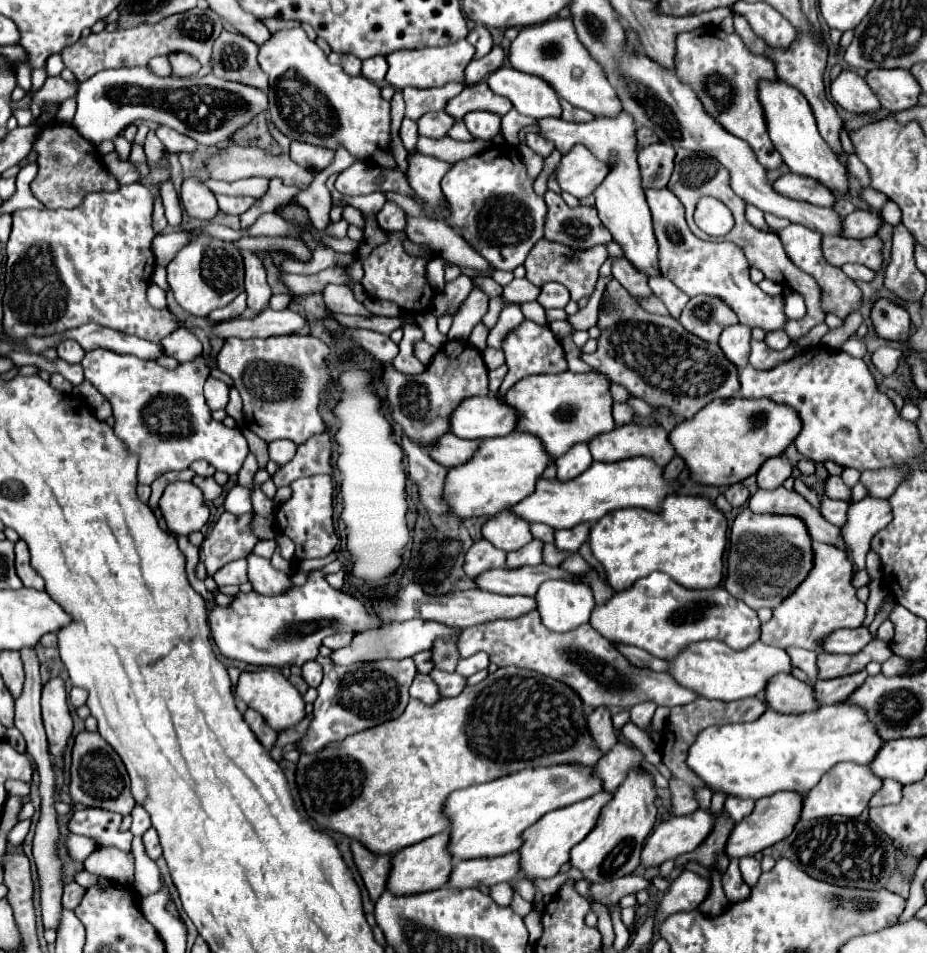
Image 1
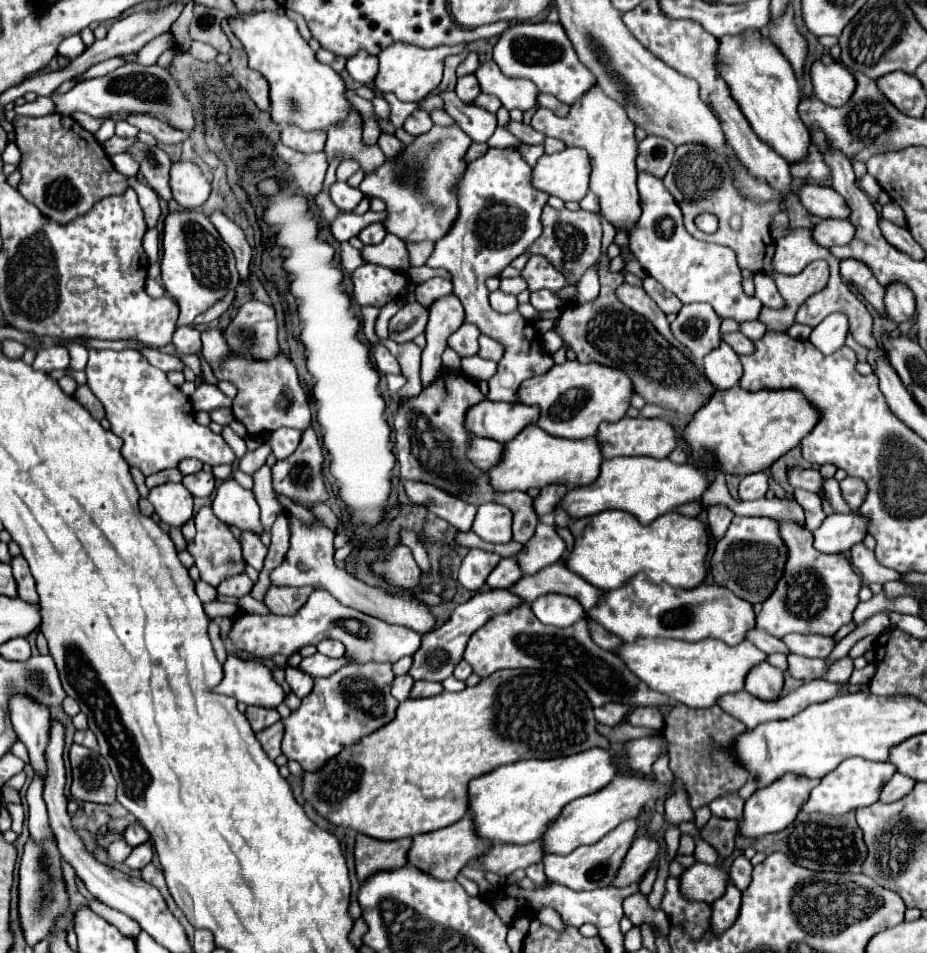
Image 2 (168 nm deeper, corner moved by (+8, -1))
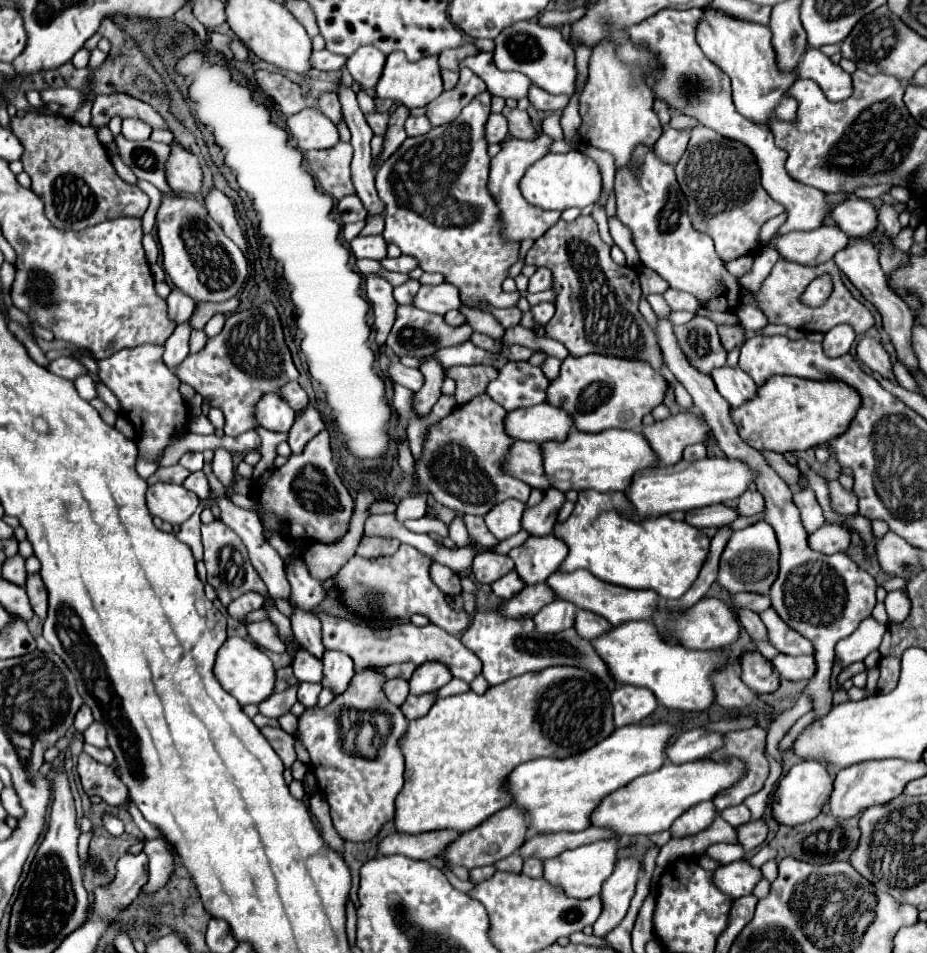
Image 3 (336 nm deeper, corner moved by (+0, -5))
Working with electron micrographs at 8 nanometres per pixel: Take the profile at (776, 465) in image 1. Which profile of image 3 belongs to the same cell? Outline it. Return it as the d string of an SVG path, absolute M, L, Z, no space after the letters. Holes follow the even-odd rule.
M757 490L753 492L745 492L741 498L739 498L739 504L737 504L737 510L741 516L751 516L751 514L757 514L763 510L763 496L759 496Z

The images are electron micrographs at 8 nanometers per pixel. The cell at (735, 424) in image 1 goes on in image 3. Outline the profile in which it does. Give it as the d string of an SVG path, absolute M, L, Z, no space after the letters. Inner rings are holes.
M773 376L757 390L755 398L733 408L731 414L739 428L739 436L743 436L751 448L785 454L807 450L841 436L849 428L859 404L859 394L843 382Z

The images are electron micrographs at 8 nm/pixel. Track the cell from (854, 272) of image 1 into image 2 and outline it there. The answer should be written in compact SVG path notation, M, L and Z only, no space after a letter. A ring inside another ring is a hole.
M853 258L841 260L841 276L849 284L853 284L859 294L863 294L863 298L877 310L879 316L883 316L883 318L887 316L887 310L885 310L885 304L883 304L885 288L877 282L873 272L863 262L853 260Z

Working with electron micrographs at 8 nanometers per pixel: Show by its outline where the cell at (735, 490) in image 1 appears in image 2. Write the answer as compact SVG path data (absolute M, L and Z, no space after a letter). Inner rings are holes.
M715 506L715 508L709 508L707 510L707 524L709 524L711 536L715 540L719 540L727 532L733 516L735 514L731 514L731 510L729 508L723 508L723 506Z

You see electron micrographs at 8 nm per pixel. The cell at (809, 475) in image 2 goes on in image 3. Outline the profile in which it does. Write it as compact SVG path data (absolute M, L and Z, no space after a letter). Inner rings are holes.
M763 452L765 460L769 462L769 466L791 486L791 488L799 488L799 480L801 480L801 470L793 464L789 464L781 454L775 452Z

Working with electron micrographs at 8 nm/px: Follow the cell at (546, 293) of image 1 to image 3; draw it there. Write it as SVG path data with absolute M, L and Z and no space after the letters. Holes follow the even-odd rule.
M541 302L541 304L533 306L531 312L539 324L547 324L555 314L555 304L553 302Z

